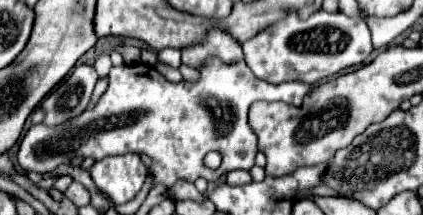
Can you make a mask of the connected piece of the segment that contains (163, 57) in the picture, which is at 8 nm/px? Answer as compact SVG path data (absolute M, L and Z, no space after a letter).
M164 48L158 52L158 62L172 66L172 68L180 68L180 50L174 48Z

